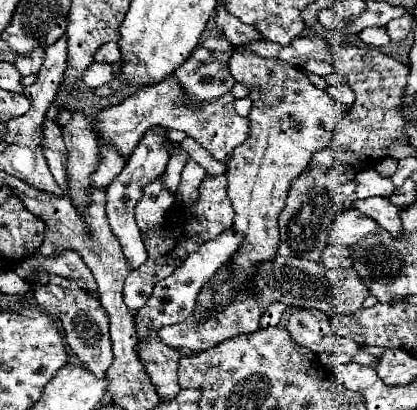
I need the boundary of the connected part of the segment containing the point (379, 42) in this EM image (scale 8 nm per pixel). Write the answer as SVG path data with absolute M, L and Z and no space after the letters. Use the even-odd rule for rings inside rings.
M365 28L359 34L359 40L365 42L367 46L385 46L385 44L389 44L389 36L387 36L385 28Z

